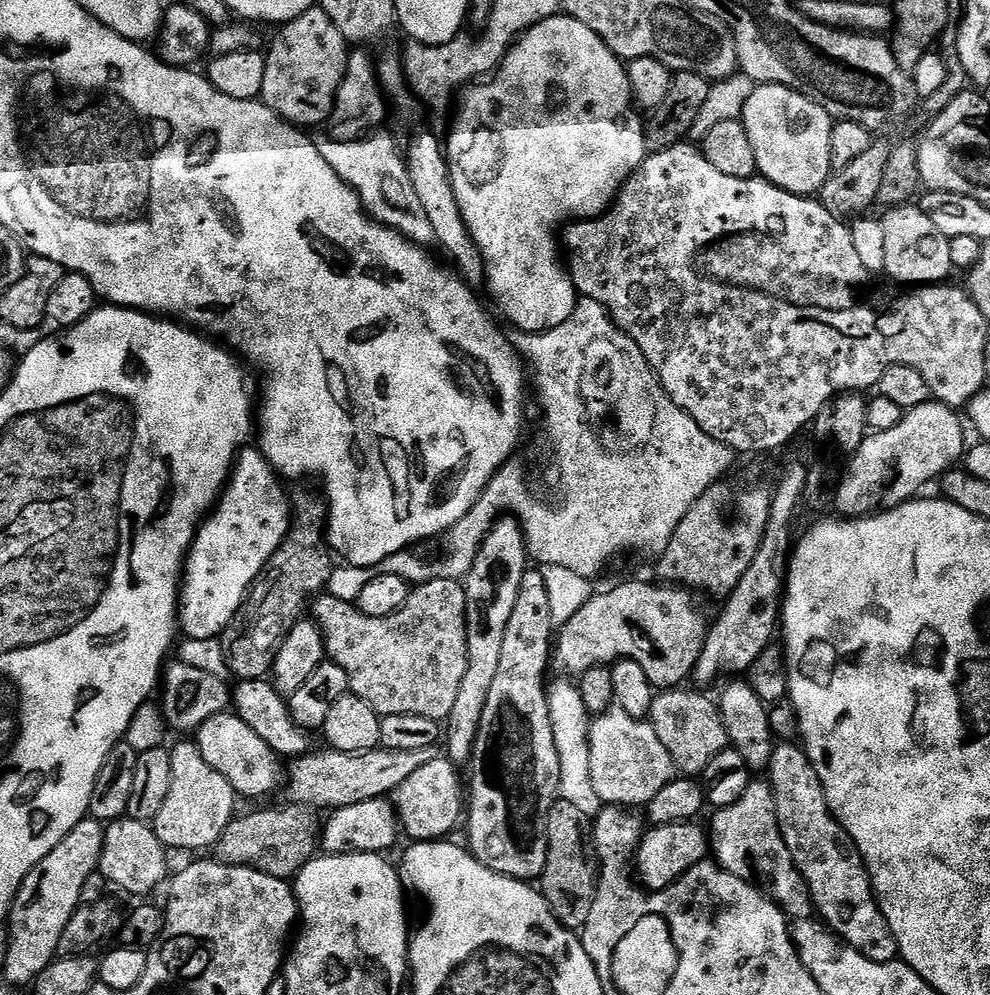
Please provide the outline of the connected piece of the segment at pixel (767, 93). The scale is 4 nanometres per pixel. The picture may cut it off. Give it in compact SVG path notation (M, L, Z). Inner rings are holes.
M761 84L746 102L742 122L754 146L756 171L763 179L799 196L819 193L833 171L830 162L830 130L833 119L809 96L781 84Z

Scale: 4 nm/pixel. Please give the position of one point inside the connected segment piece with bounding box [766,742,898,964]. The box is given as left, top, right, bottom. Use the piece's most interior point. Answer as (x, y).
(836, 876)

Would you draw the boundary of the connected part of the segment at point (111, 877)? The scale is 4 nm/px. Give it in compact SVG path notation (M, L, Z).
M128 817L111 821L104 831L103 852L100 855L99 871L113 886L138 896L150 893L158 887L169 875L168 860L166 858L166 846L161 842L159 833L150 827L145 821L134 820Z

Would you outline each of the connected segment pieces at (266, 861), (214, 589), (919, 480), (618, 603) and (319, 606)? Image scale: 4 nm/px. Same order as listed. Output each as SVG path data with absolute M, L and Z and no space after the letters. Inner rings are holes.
M284 802L281 808L264 808L261 812L248 812L245 816L237 815L226 826L226 830L222 830L222 834L215 837L215 859L219 860L221 864L253 868L262 874L270 874L270 878L291 881L314 859L320 848L322 820L321 817L316 816L319 815L306 805L291 802Z
M245 446L236 453L232 474L220 493L220 499L211 509L210 515L196 530L192 549L184 562L184 574L178 597L178 628L187 638L215 640L223 637L226 626L238 614L250 595L250 589L260 577L260 571L270 562L270 558L282 546L292 523L290 496L281 477L270 466L270 462L256 446Z
M931 399L927 404L914 406L905 411L902 422L890 430L872 432L864 437L862 446L848 462L848 467L844 473L844 481L840 484L840 489L836 492L834 508L837 508L839 515L844 518L859 518L871 516L877 512L885 511L889 508L897 508L899 504L907 504L909 500L919 497L920 492L928 483L939 481L945 472L955 469L956 464L965 459L966 443L964 444L964 424L960 421L961 413L957 409L940 404L937 400Z
M632 580L629 584L620 584L617 588L612 588L609 592L597 591L588 602L563 627L555 633L554 636L554 651L551 657L551 663L560 672L568 678L578 678L586 670L591 668L599 668L601 666L612 666L619 660L633 660L642 666L643 673L649 678L649 682L652 683L653 689L656 690L667 690L669 688L678 688L685 683L691 677L692 672L696 668L696 659L702 654L702 646L706 642L708 637L708 629L710 627L710 616L700 609L700 604L695 600L693 593L687 588L681 588L679 586L661 586L659 583L656 584L643 584L640 580Z
M459 580L428 581L425 584L415 585L409 591L408 601L402 606L400 612L390 614L386 618L370 618L356 609L355 603L348 603L341 598L329 594L321 594L311 601L310 616L320 628L324 639L324 651L331 663L342 666L346 670L346 678L351 695L362 698L362 702L370 702L380 717L394 714L418 714L422 718L430 718L441 722L447 721L450 710L454 710L454 702L458 698L458 690L462 686L462 677L466 675L466 590Z

